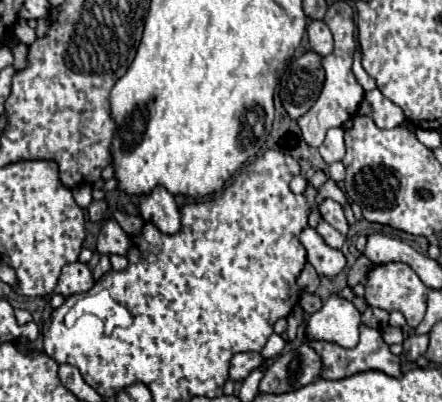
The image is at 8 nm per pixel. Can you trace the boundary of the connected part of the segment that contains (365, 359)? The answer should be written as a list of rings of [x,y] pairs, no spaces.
[[[366,324],[360,326],[360,342],[354,346],[354,348],[342,348],[334,342],[324,342],[324,340],[308,340],[310,346],[320,354],[322,358],[322,378],[328,378],[328,380],[338,380],[338,378],[346,378],[346,376],[352,376],[356,372],[364,372],[364,370],[380,370],[388,376],[400,376],[400,358],[394,356],[390,352],[390,346],[382,340],[382,332],[376,330],[376,328],[370,328]]]

